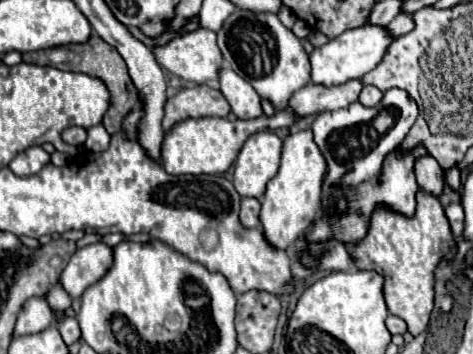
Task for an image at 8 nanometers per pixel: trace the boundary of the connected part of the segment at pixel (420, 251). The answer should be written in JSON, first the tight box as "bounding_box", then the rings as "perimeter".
{"bounding_box":[347,190,455,336],"perimeter":[[[419,190],[417,210],[411,218],[387,206],[375,206],[367,236],[359,244],[349,244],[347,250],[359,270],[375,270],[385,278],[383,296],[389,312],[403,318],[413,336],[421,334],[433,310],[433,270],[441,258],[455,254],[455,240],[439,198]]]}

